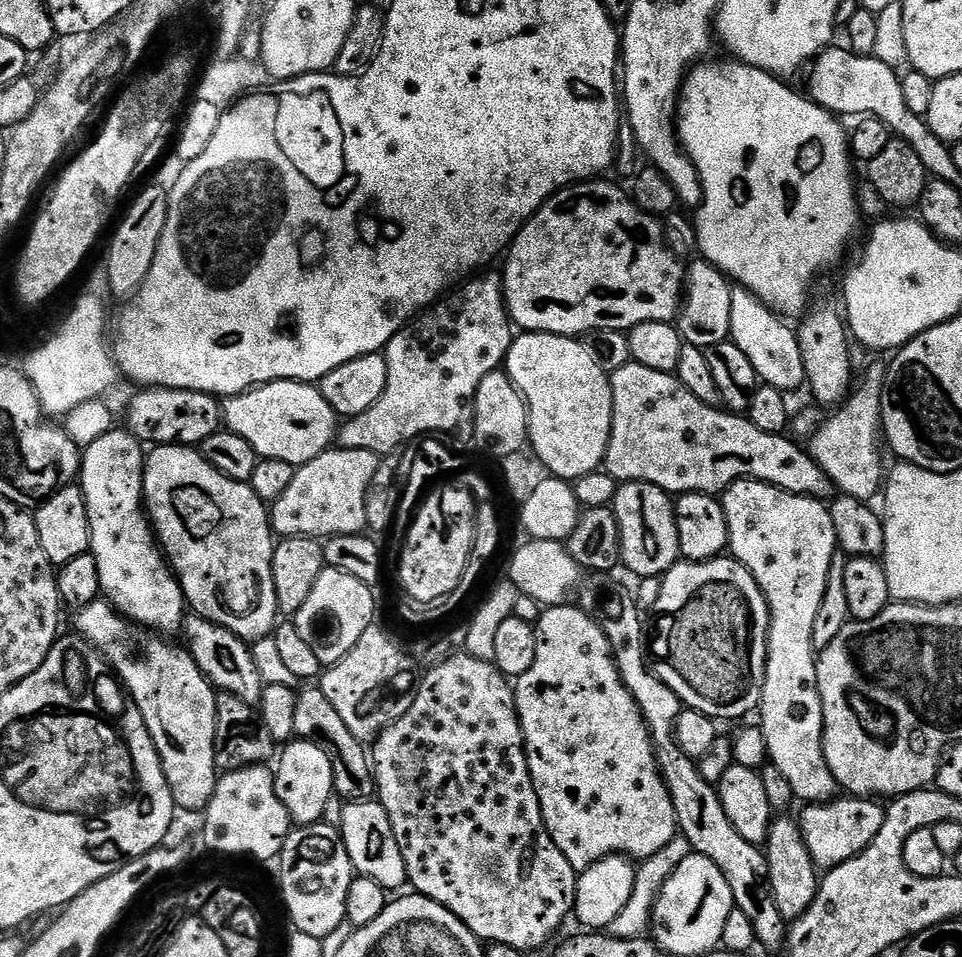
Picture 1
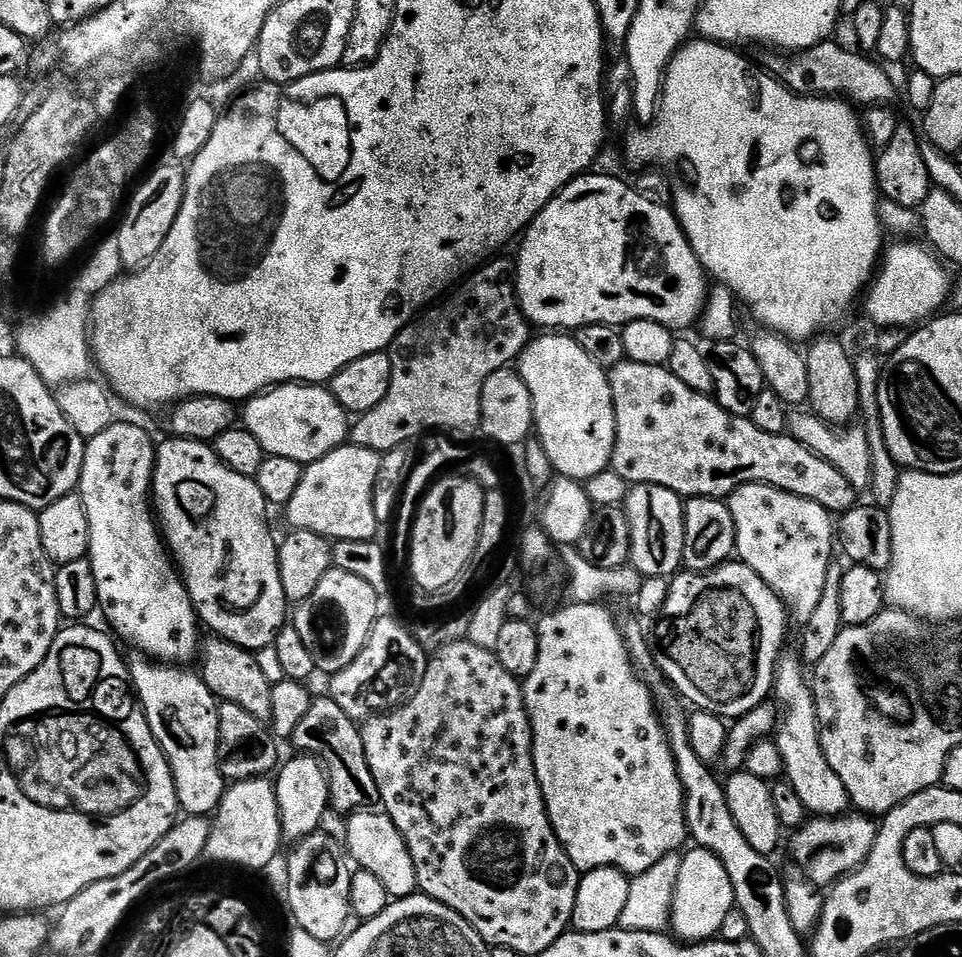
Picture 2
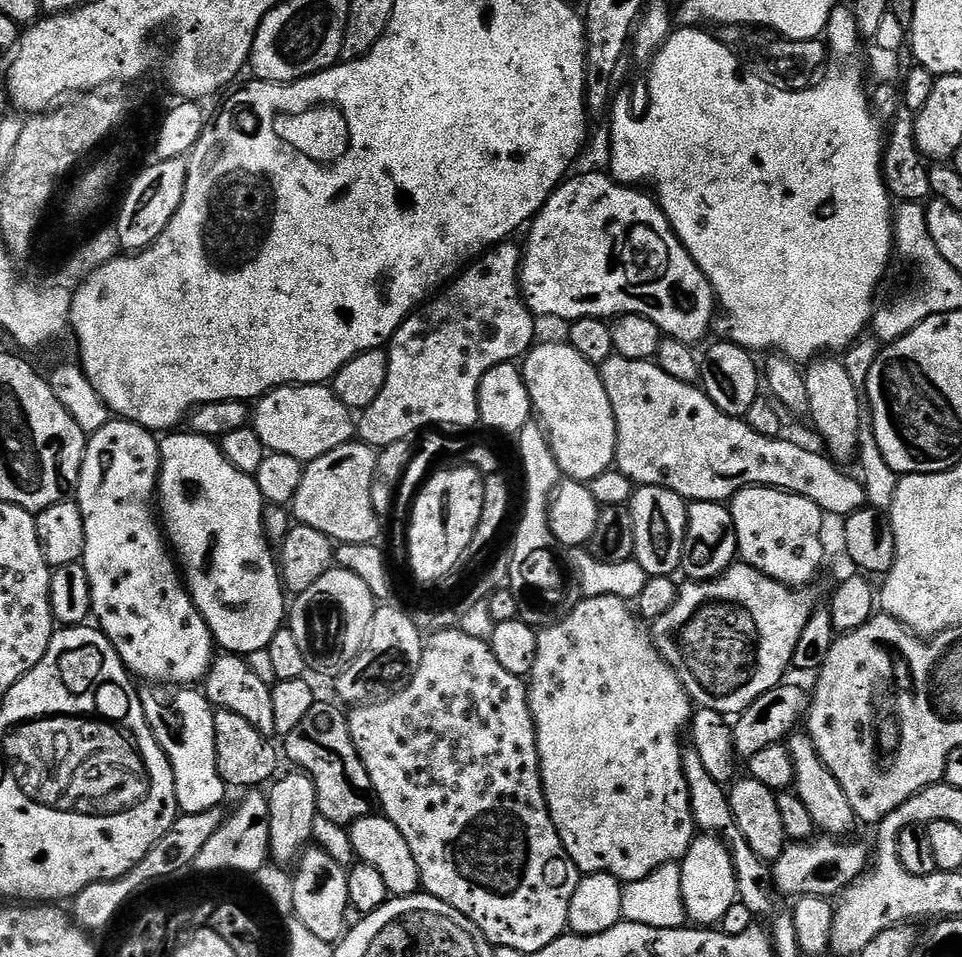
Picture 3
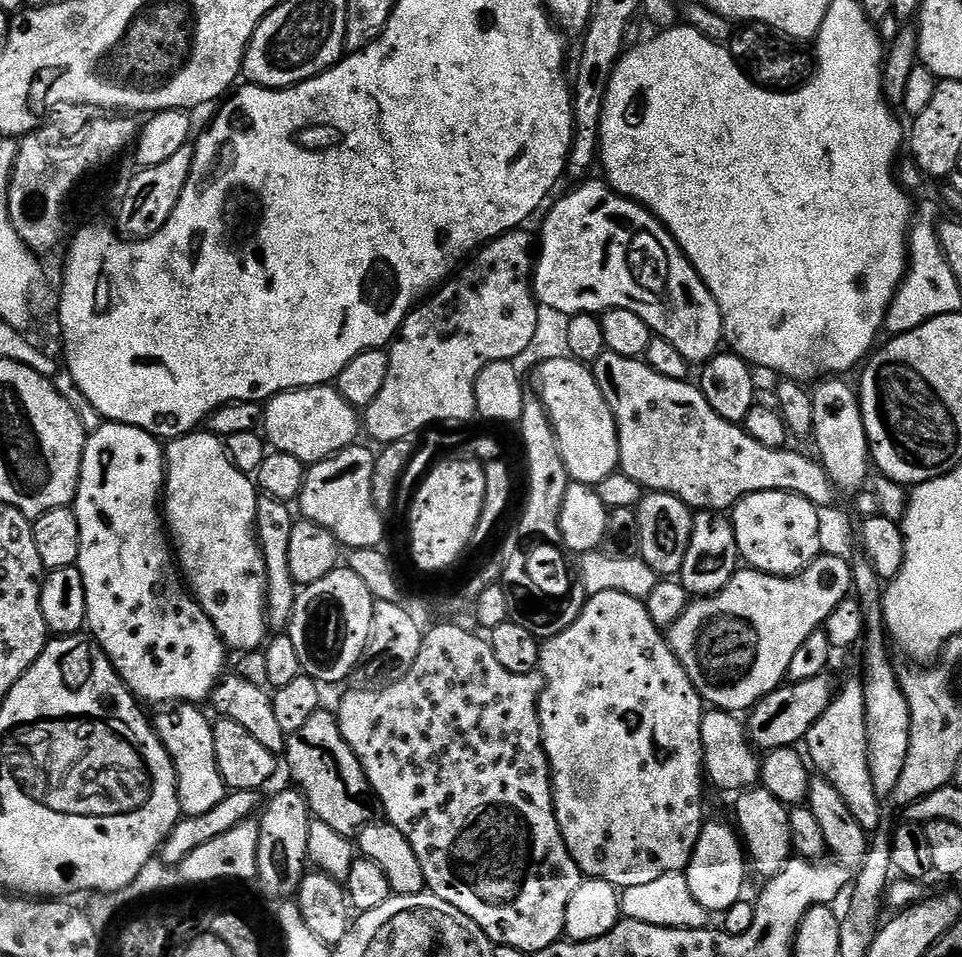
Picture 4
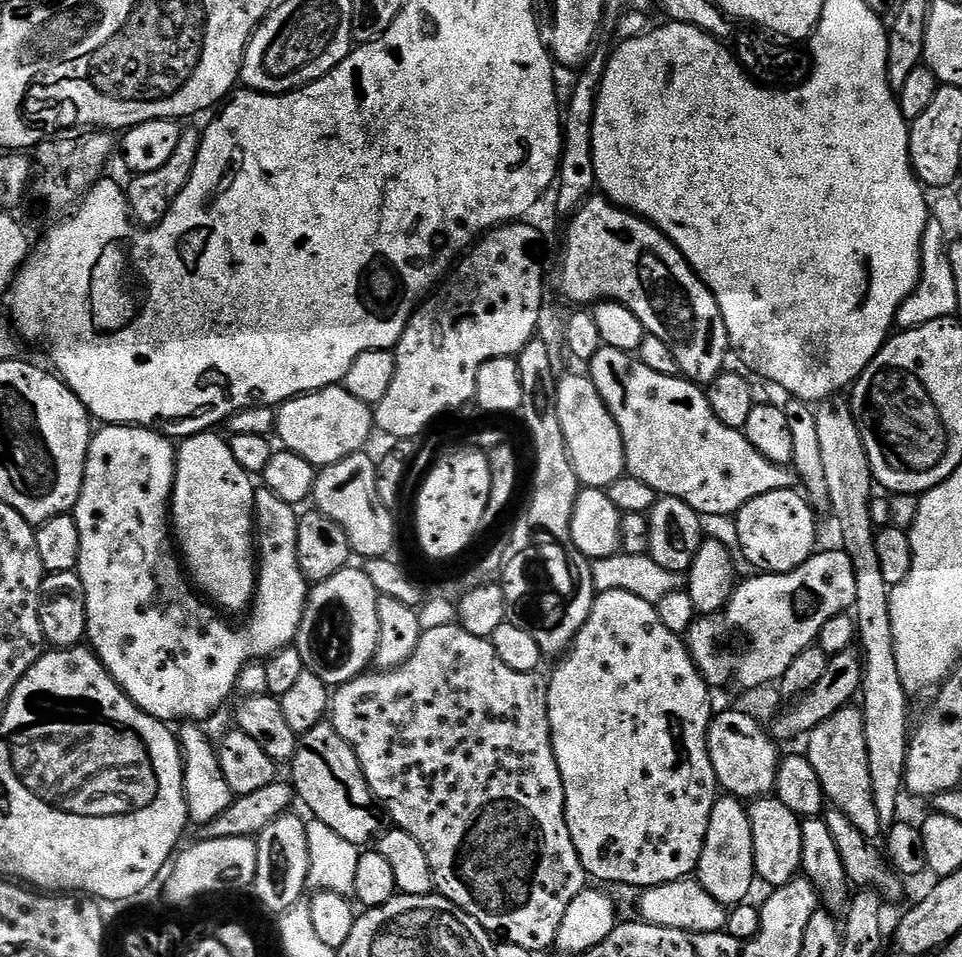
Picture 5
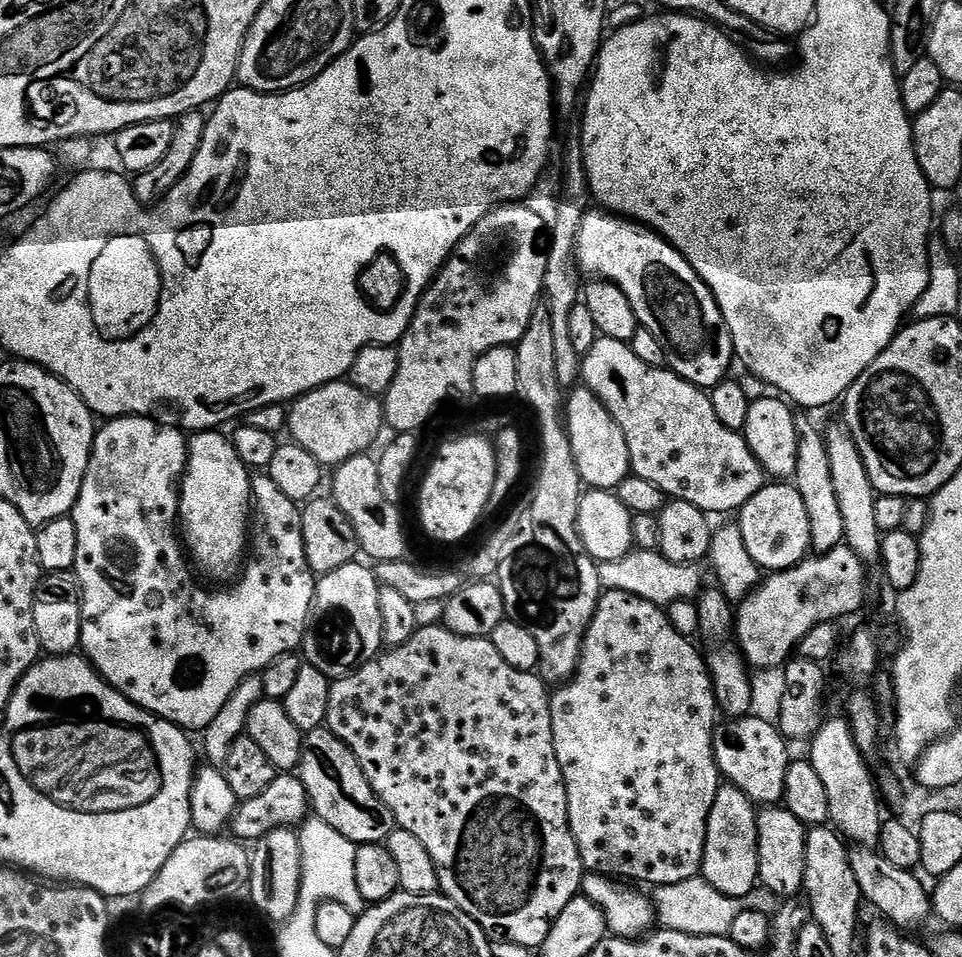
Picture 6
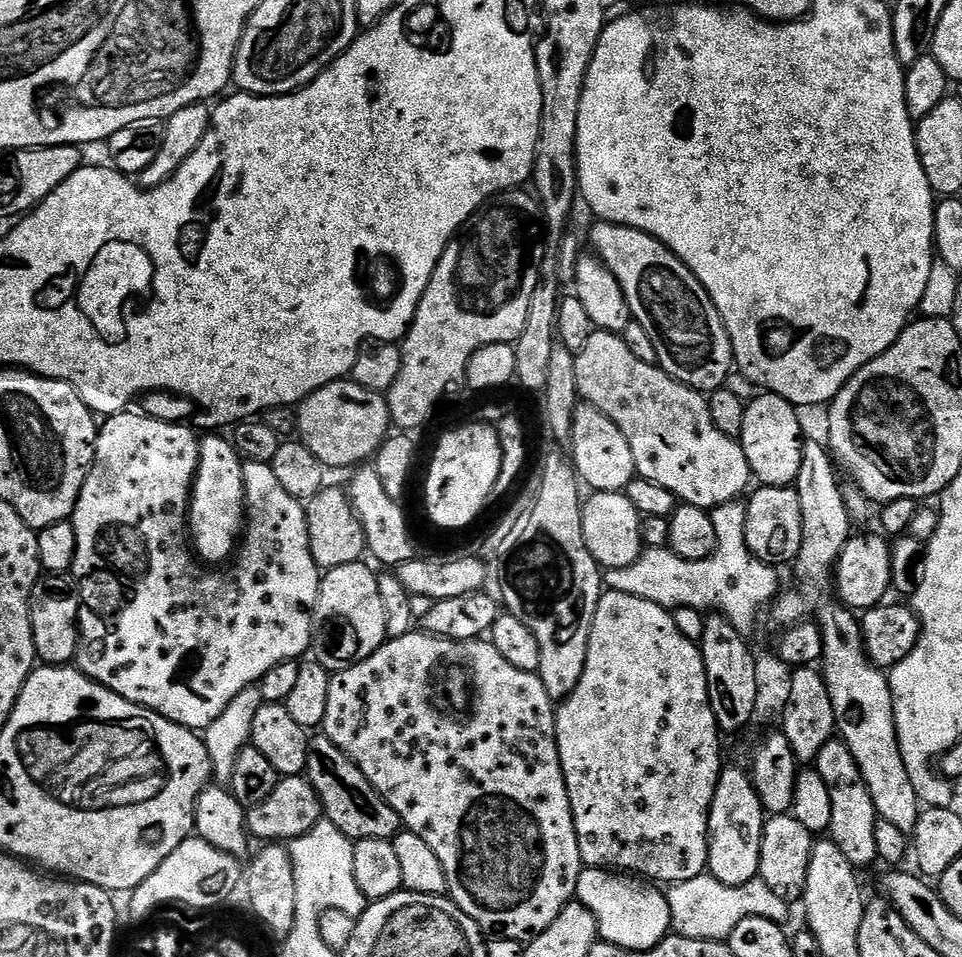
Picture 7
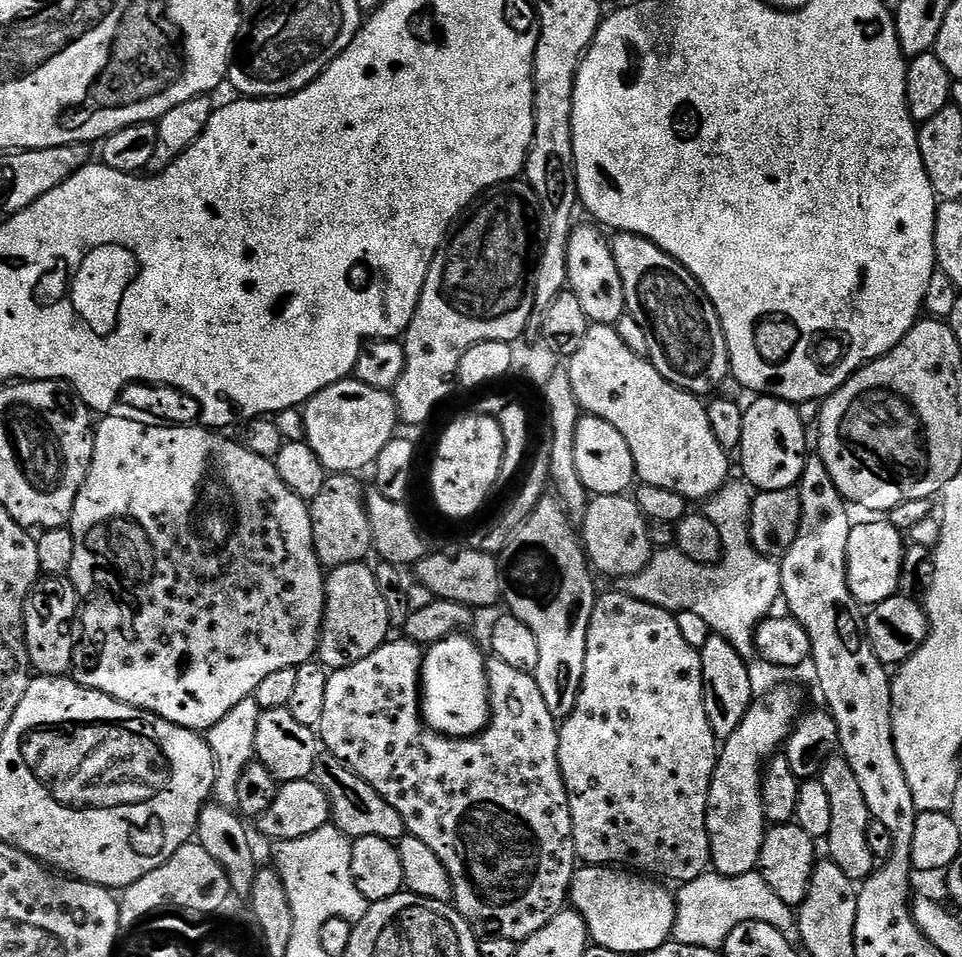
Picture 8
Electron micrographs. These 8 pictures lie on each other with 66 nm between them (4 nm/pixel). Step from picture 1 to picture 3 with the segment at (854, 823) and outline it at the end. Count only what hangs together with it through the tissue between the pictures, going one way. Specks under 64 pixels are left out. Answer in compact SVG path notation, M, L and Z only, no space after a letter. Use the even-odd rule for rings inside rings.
M823 834L803 842L792 842L771 865L774 888L781 897L835 897L849 888L870 864L870 852L852 838L829 838Z

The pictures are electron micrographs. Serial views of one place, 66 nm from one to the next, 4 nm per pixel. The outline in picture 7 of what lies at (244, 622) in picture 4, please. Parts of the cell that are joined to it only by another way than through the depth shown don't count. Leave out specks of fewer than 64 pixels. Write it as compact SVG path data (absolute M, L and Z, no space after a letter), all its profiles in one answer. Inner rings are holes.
M208 434L200 440L200 461L196 478L192 481L192 499L188 506L190 544L195 555L205 565L223 565L237 551L245 523L242 457L231 439L223 440L220 434Z

